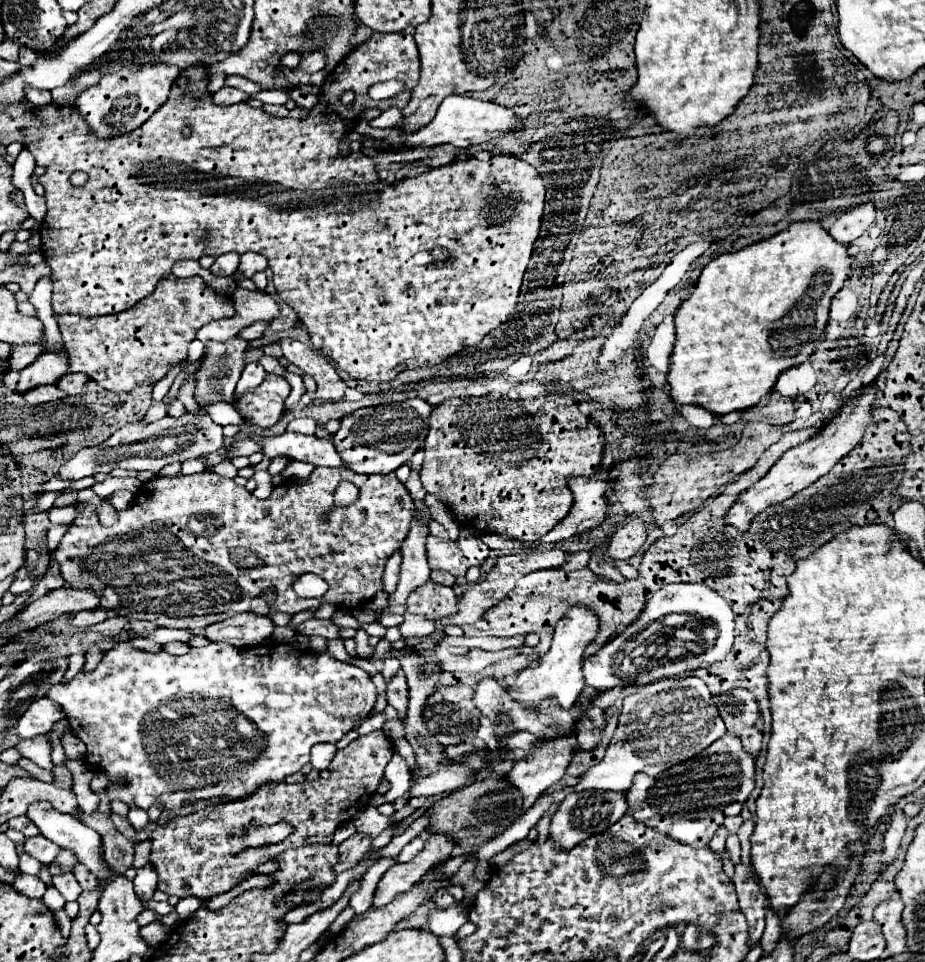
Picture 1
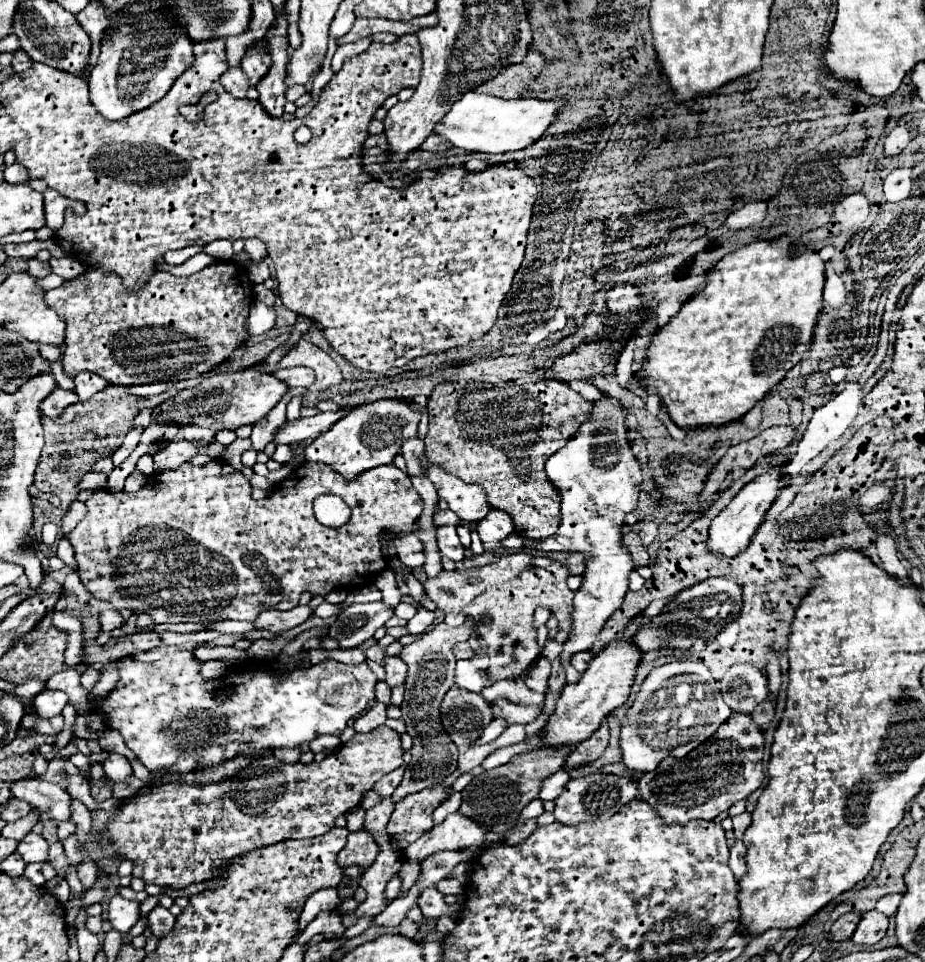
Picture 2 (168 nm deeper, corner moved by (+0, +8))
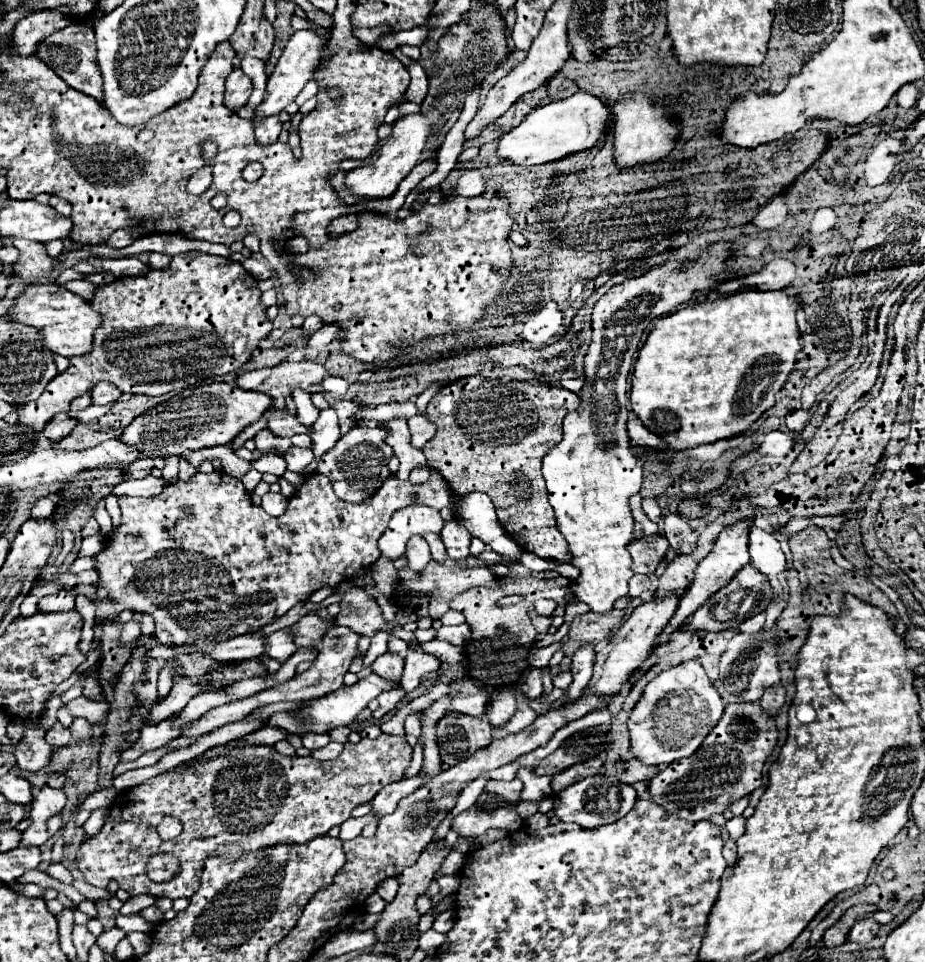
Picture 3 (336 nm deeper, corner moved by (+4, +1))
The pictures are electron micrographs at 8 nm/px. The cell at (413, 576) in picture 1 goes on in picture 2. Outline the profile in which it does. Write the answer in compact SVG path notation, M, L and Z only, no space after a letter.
M382 601L350 605L338 615L336 623L330 625L328 637L338 641L338 649L354 649L368 641L392 615L394 611Z

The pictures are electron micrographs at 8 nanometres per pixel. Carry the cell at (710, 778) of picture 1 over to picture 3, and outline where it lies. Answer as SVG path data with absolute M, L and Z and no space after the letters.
M728 704L724 710L724 716L714 726L714 730L706 736L702 746L688 758L682 758L678 762L672 762L666 770L662 770L654 780L648 784L648 796L662 808L670 810L670 814L682 818L682 820L708 820L712 814L720 814L726 808L730 808L732 802L752 794L758 786L762 786L762 766L766 758L772 754L778 740L774 718L766 716L760 708L760 704Z

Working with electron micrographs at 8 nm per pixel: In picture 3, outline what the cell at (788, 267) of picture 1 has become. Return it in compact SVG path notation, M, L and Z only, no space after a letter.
M742 288L742 290L738 290L738 292L734 292L726 298L698 302L694 306L686 306L682 310L676 310L674 314L668 314L668 316L660 318L656 322L654 330L648 334L644 346L640 348L640 354L638 354L636 364L634 364L632 390L630 390L632 410L636 412L636 416L642 420L642 424L650 432L660 434L668 442L668 446L674 448L674 450L686 450L686 448L694 448L694 446L700 446L700 444L710 444L710 442L716 442L720 438L730 438L730 436L736 436L736 434L742 434L742 432L750 430L752 422L758 420L764 410L774 406L776 394L780 392L786 378L794 370L796 354L800 350L800 332L798 332L798 324L796 324L798 308L800 308L800 304L796 302L796 296L790 296L786 290L766 290L766 292L762 292L762 290Z

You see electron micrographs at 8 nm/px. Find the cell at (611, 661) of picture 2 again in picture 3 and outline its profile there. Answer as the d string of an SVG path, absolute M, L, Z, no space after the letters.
M666 596L666 598L652 598L638 606L632 616L614 632L610 642L596 652L594 662L594 676L590 678L590 684L584 688L586 692L596 692L602 696L602 700L612 700L614 696L622 694L624 688L632 688L634 684L634 672L646 662L646 658L654 650L654 642L670 622L672 614L678 608L678 596Z

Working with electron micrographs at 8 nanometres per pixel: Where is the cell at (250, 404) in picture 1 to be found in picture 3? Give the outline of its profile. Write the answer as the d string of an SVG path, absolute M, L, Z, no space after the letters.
M210 382L200 388L186 388L182 394L174 394L152 410L136 416L134 422L122 432L120 440L134 444L140 450L140 458L156 458L166 454L184 456L190 450L230 444L246 426L260 420L270 406L270 396L262 392L242 390L226 382Z

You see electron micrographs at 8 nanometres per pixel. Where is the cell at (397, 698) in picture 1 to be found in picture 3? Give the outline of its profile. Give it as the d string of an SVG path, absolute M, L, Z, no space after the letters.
M384 654L372 662L372 670L384 680L390 680L392 684L398 684L402 676L402 668L404 668L404 660L396 654Z

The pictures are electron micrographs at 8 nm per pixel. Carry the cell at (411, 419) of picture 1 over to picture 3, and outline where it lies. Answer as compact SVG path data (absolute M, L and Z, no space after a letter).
M358 422L348 434L344 434L336 446L324 452L318 460L318 472L328 476L330 482L346 482L346 492L338 492L336 496L346 502L362 502L374 494L374 490L386 480L390 474L388 460L392 456L392 448L386 444L386 428L382 426L368 426Z

